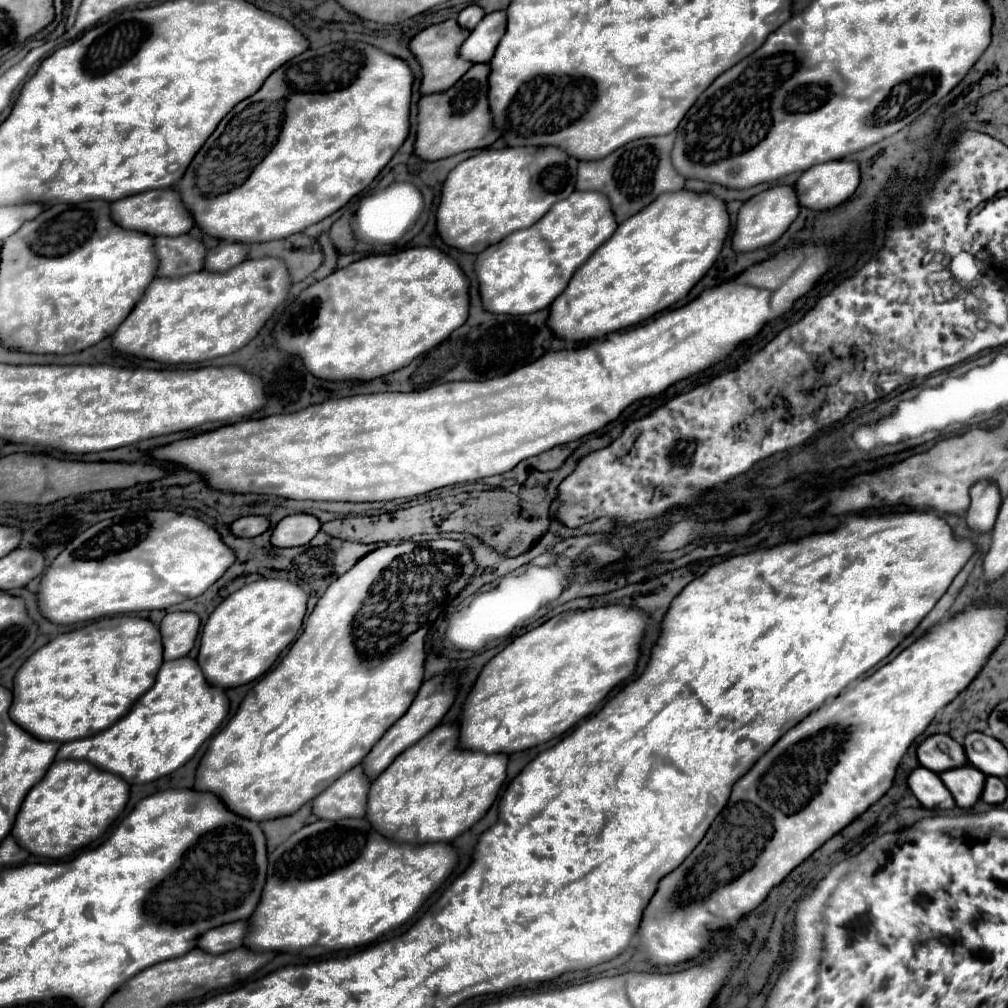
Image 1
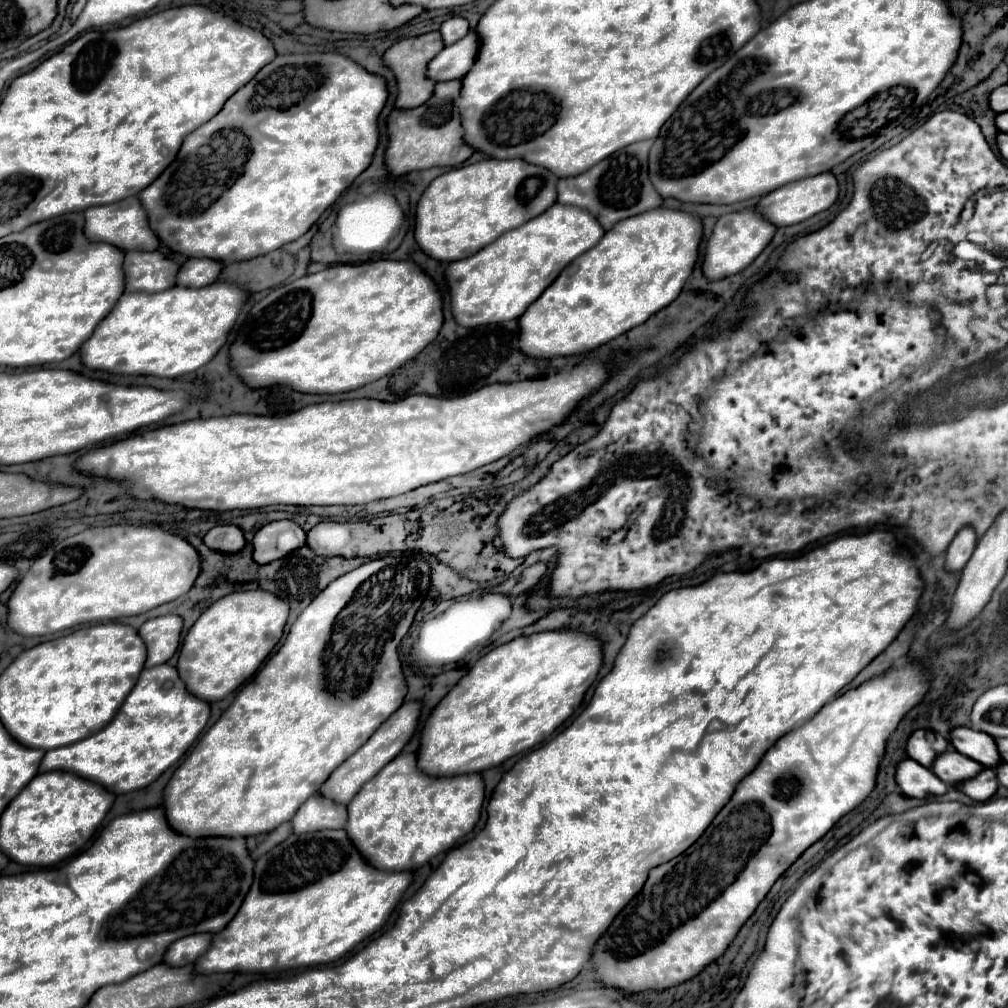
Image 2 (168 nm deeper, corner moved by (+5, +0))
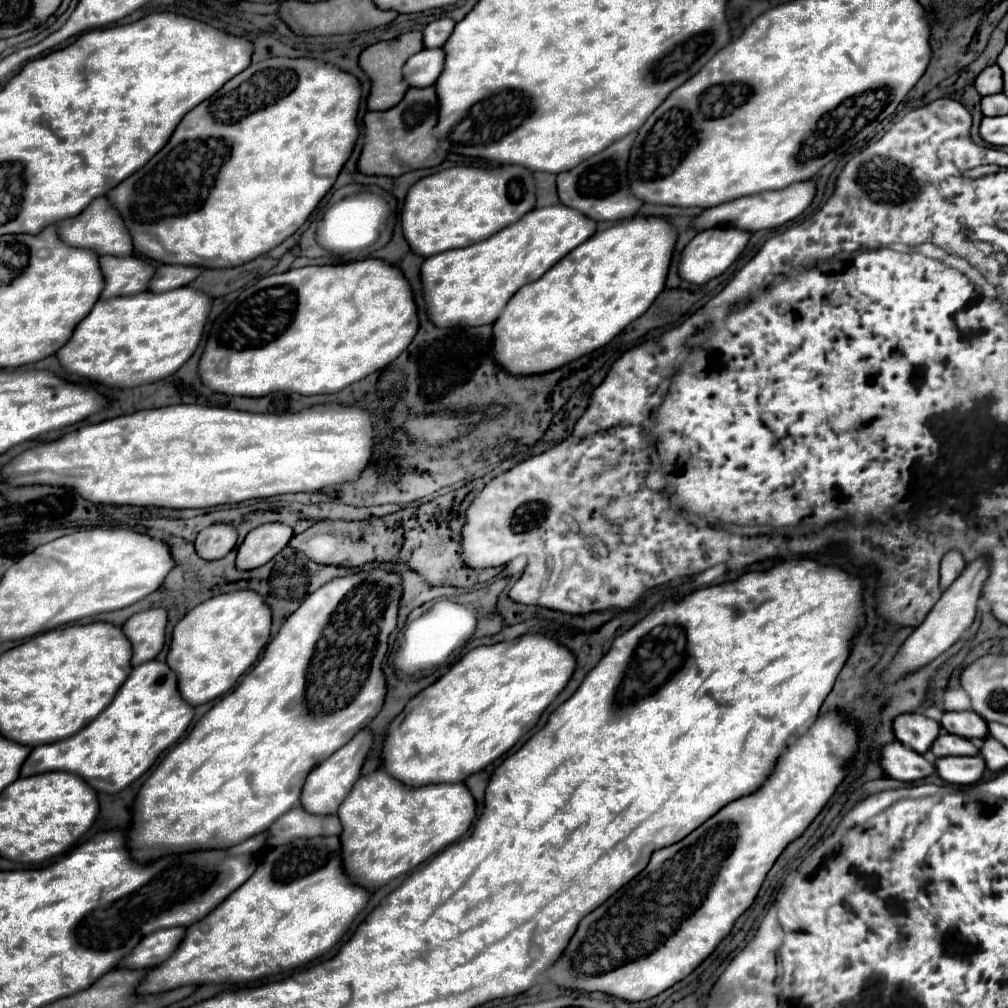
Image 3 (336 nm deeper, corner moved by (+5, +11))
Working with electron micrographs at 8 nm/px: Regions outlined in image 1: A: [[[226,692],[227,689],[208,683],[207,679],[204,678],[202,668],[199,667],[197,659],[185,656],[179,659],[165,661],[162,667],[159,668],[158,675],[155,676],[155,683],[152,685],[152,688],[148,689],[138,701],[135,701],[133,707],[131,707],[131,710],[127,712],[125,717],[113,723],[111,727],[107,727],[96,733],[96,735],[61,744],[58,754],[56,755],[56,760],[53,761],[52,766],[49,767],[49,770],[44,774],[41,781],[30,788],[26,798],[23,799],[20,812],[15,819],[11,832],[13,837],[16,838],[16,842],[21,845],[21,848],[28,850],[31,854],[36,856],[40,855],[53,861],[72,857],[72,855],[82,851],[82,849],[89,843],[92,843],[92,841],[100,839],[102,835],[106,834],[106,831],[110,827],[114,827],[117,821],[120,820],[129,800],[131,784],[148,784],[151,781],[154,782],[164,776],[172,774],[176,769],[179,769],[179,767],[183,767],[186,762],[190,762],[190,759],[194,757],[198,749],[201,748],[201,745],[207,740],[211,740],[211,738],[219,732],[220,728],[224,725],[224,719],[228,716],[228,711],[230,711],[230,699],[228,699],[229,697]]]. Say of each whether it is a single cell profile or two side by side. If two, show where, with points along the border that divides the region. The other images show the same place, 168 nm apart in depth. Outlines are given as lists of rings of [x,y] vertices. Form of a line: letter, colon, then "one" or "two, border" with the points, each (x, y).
A: two, border (56, 760), (61, 758), (86, 760), (102, 770), (118, 774), (130, 784)

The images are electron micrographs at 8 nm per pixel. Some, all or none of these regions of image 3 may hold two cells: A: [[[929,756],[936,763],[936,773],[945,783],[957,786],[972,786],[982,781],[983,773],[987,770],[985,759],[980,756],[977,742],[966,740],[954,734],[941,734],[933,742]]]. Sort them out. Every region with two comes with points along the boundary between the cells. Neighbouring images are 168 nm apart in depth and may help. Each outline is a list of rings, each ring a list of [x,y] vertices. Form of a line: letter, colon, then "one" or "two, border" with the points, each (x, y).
A: two, border (979, 755), (948, 755), (933, 759)

